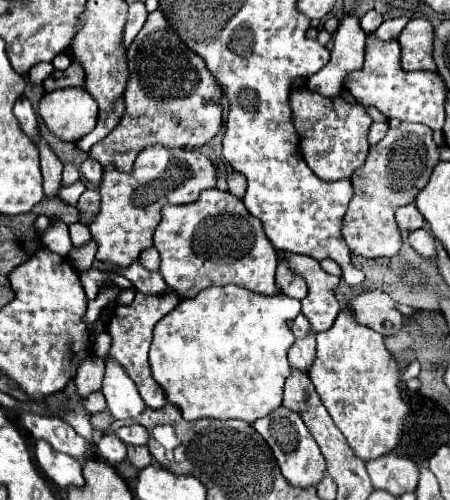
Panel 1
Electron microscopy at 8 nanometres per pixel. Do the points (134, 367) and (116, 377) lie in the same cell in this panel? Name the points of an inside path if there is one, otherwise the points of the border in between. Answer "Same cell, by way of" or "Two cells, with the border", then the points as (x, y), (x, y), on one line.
Two cells, with the border (109, 356), (135, 382), (146, 408)

